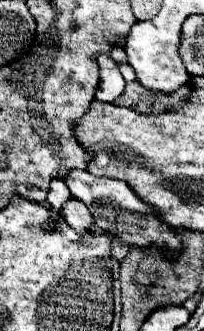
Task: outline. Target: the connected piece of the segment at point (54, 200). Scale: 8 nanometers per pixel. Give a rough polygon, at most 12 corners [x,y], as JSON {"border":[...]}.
{"border":[[62,180],[51,181],[47,199],[51,217],[45,225],[55,231],[63,219],[63,203],[71,197]]}

